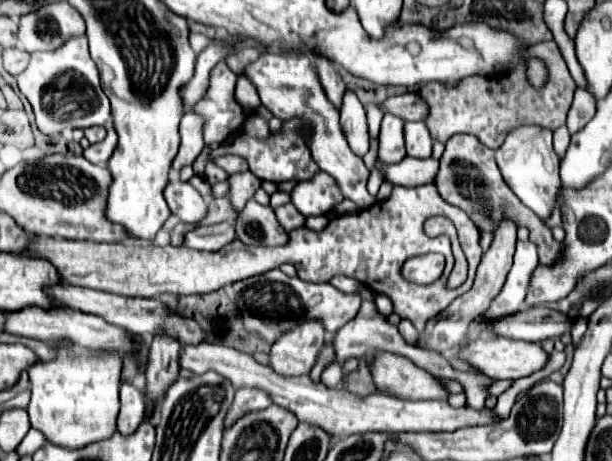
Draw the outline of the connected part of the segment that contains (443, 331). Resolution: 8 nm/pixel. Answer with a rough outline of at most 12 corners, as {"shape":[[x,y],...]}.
{"shape":[[501,224],[473,288],[433,316],[415,346],[453,360],[511,268],[517,228]]}

